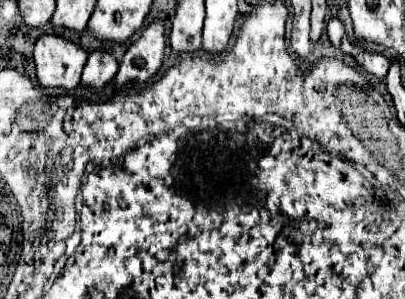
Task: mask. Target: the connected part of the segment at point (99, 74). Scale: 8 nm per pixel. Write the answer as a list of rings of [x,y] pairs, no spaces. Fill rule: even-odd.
[[[95,50],[89,54],[89,60],[83,68],[83,78],[81,82],[91,88],[103,88],[115,74],[117,74],[117,60],[109,52]]]

